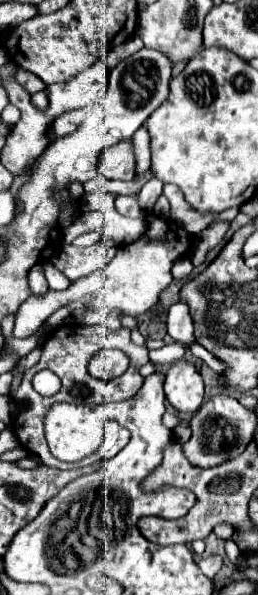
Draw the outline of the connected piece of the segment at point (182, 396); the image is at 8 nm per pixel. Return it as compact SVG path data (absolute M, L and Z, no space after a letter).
M185 358L173 362L165 376L165 396L177 412L195 412L203 402L203 378Z

